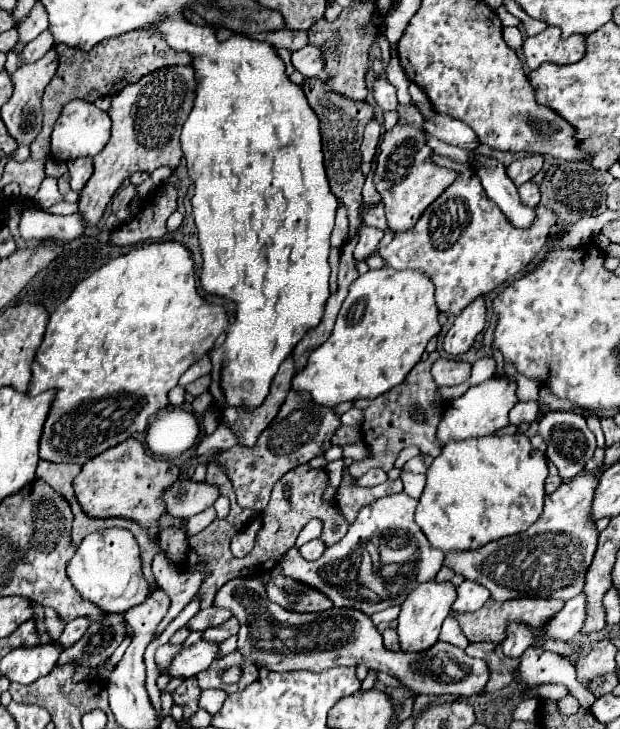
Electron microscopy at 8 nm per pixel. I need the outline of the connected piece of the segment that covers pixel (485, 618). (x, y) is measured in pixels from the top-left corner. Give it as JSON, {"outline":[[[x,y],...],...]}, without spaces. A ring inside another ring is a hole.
{"outline":[[[521,598],[521,600],[509,600],[509,602],[487,600],[487,604],[475,612],[453,612],[453,616],[461,624],[461,630],[469,638],[469,642],[503,644],[507,638],[509,622],[521,622],[531,628],[543,628],[563,608],[563,604],[565,604],[563,600],[553,600],[553,598]]]}

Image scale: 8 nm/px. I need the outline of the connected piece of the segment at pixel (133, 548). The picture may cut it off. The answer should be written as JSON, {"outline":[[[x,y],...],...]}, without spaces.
{"outline":[[[107,528],[85,536],[67,562],[67,576],[75,590],[103,612],[127,612],[131,606],[145,602],[151,594],[141,570],[139,544],[131,530],[125,528]]]}

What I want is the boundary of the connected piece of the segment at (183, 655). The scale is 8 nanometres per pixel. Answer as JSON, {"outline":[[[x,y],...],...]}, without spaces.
{"outline":[[[199,640],[191,646],[185,646],[175,658],[173,664],[169,668],[169,676],[195,676],[199,672],[203,672],[205,668],[209,668],[209,664],[213,664],[213,660],[217,660],[219,654],[219,644],[215,642],[207,642],[207,640]]]}

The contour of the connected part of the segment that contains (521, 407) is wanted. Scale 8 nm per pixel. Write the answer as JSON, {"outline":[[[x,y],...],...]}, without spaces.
{"outline":[[[517,402],[515,408],[509,412],[509,422],[519,426],[523,422],[533,422],[539,412],[537,402]]]}

